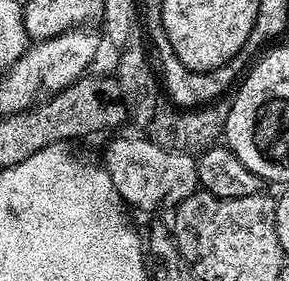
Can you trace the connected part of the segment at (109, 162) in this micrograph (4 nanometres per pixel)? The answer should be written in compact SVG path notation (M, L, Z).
M145 136L115 139L108 144L101 162L122 201L143 212L174 209L199 188L194 155L164 150Z

